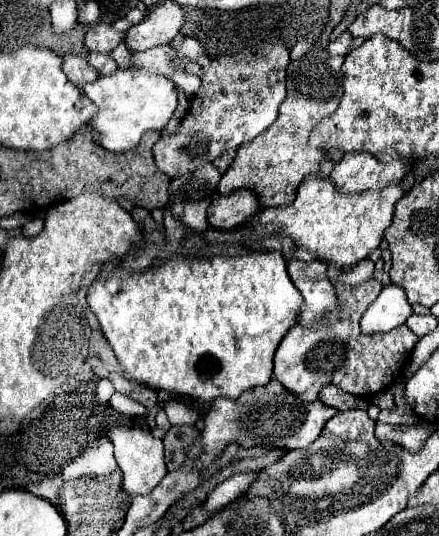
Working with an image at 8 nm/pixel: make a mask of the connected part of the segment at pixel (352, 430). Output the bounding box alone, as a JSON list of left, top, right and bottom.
[325,410,377,450]

